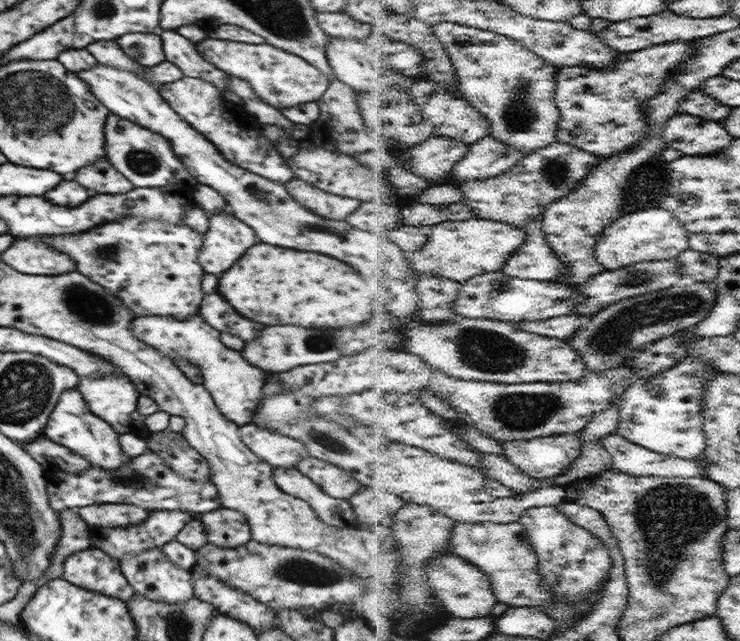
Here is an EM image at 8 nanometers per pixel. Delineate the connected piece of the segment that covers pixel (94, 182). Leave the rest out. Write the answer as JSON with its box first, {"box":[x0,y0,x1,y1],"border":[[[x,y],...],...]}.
{"box":[74,158,132,194],"border":[[[106,158],[90,164],[88,168],[80,168],[80,172],[74,174],[74,180],[98,194],[124,194],[132,190],[132,184],[120,172],[116,172]]]}

